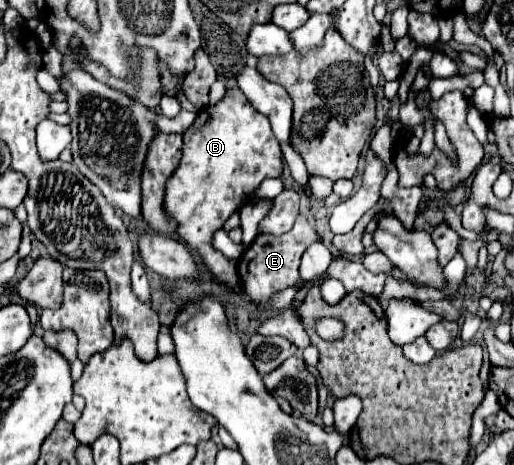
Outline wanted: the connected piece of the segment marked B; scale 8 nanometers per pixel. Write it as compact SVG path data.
M239 88L227 90L225 98L217 102L215 106L207 106L201 110L195 118L195 126L185 130L183 134L183 156L177 166L177 170L171 174L169 182L165 184L165 216L173 218L177 222L177 234L185 240L185 244L199 254L207 270L213 274L213 278L235 292L239 286L239 274L237 264L229 262L219 250L213 250L213 234L223 228L225 220L239 212L245 204L249 204L249 198L255 196L255 190L265 178L281 178L283 174L283 156L279 150L279 142L271 132L267 116L257 112L251 102L245 98L245 94Z

